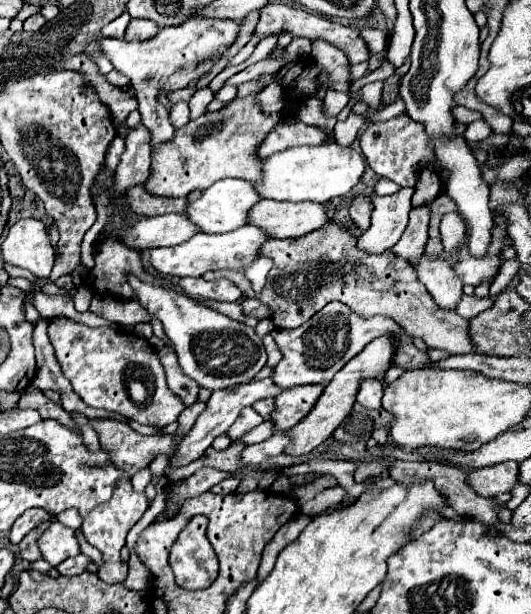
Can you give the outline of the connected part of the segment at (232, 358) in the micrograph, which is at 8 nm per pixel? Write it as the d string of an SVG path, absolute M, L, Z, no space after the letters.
M130 278L130 284L134 286L142 308L146 308L164 324L164 332L176 350L180 370L188 378L196 380L202 388L222 390L232 384L246 384L254 380L254 376L264 368L266 350L254 328L232 320L208 306L196 304L194 300L180 296L174 290L144 284L138 282L138 278Z

